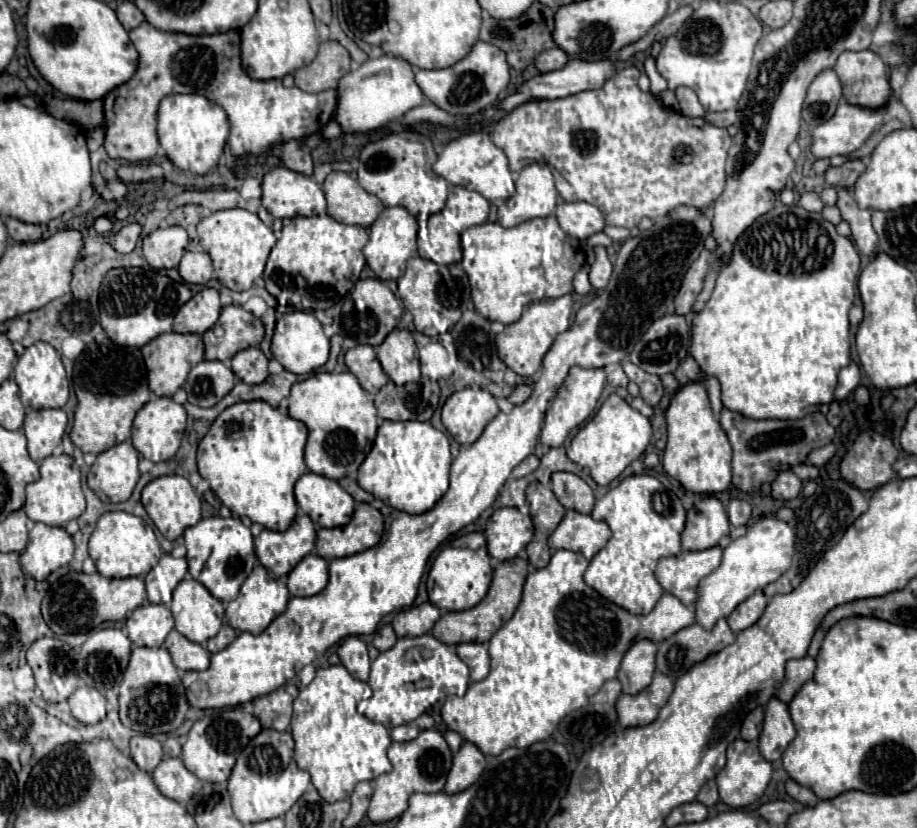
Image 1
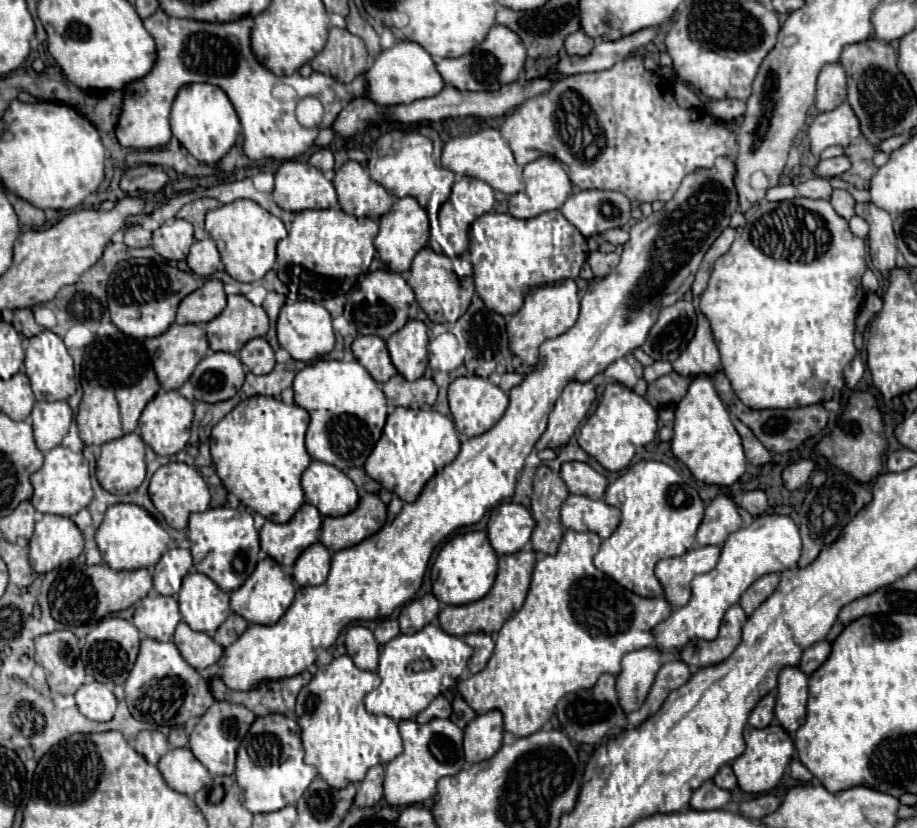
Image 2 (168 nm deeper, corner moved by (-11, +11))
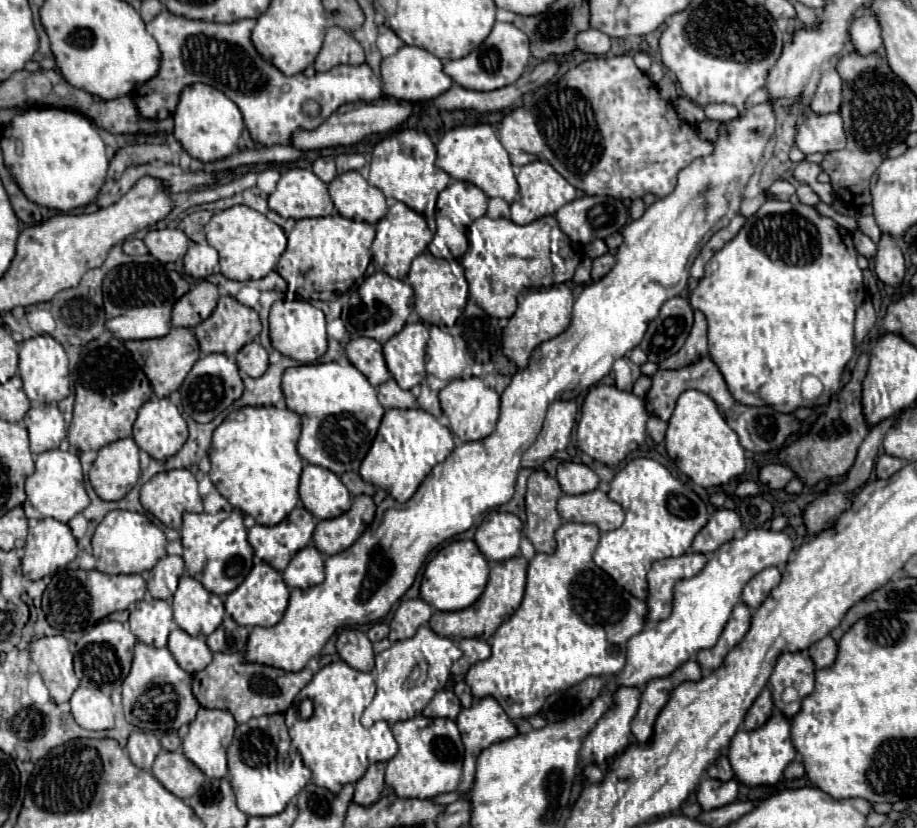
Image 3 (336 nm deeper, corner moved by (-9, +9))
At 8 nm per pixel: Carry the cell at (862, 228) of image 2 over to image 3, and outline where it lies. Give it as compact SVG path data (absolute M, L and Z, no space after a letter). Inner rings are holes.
M855 230L855 232L853 232L853 242L855 242L857 252L863 254L865 258L873 258L873 256L877 254L877 244L875 244L869 236L865 236L863 232Z

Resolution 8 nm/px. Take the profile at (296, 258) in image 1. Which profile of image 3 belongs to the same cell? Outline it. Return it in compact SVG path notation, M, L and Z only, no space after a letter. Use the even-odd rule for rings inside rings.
M339 214L297 220L295 228L287 236L287 250L279 260L277 272L287 280L291 296L301 300L331 302L363 278L371 262L369 248L373 238L375 226L347 220Z

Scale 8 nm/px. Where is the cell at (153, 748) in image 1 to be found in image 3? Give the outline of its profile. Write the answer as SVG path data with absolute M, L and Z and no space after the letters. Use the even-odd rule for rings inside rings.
M135 730L131 732L125 748L135 766L139 766L141 770L151 770L151 764L161 750L161 742L151 732Z

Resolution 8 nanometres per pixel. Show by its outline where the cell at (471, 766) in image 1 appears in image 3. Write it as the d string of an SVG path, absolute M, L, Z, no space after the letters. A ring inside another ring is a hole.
M487 696L487 698L481 698L481 700L475 700L471 708L463 708L461 714L457 716L457 726L459 726L459 732L463 736L463 744L465 744L465 760L463 760L463 782L458 786L457 790L439 795L434 798L437 804L451 804L458 798L467 795L473 787L473 782L475 782L475 760L477 756L489 748L491 744L495 742L501 742L501 740L507 740L511 736L517 734L517 726L511 722L511 718L507 716L507 712L501 708L501 704Z

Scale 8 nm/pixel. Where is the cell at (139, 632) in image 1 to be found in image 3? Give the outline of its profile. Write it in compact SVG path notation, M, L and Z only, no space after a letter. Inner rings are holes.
M165 600L137 602L129 616L131 632L147 646L167 646L167 636L173 628L173 610Z

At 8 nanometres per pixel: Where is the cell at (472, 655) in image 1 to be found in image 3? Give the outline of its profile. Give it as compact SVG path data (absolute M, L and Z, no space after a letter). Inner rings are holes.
M465 638L457 646L463 652L463 656L451 668L451 674L455 674L455 676L465 676L467 670L475 662L487 660L491 656L491 646L485 640L479 640L479 638Z

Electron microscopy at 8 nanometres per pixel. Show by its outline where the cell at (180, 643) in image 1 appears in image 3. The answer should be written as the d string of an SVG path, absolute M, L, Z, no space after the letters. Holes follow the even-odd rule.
M175 628L171 634L169 634L169 642L167 642L167 648L171 650L173 658L177 658L177 664L193 674L193 672L199 672L203 670L213 654L209 650L209 646L205 644L205 638L199 638L199 636L189 636L185 630L181 628Z

